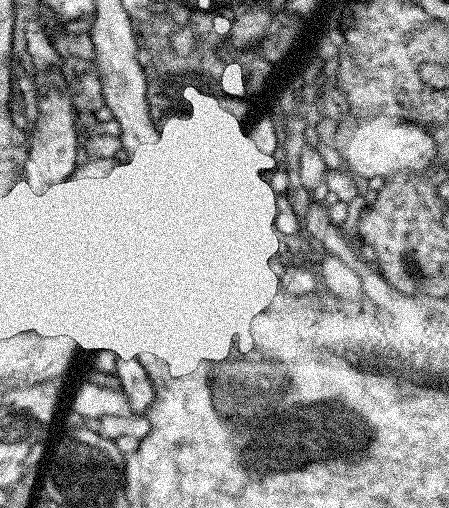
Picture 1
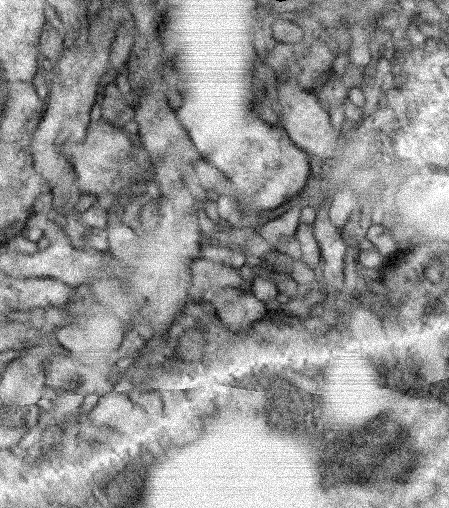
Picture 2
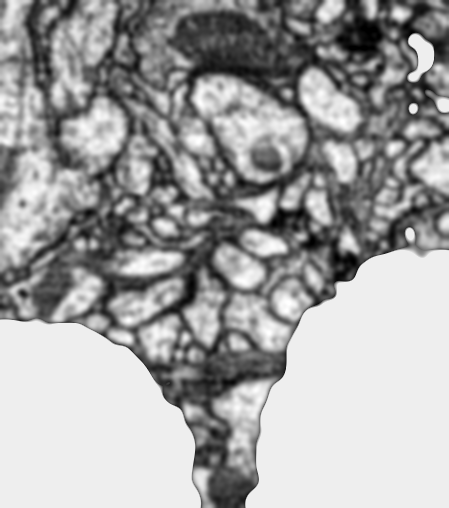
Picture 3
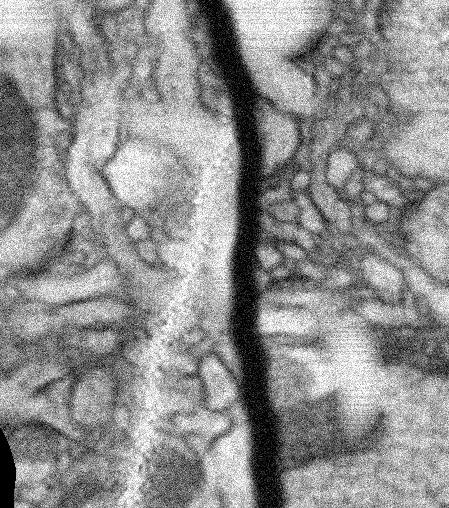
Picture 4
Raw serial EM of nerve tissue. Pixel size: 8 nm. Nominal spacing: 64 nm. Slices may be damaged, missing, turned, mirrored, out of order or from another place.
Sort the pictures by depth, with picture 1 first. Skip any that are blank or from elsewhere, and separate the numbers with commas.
1, 4, 2, 3

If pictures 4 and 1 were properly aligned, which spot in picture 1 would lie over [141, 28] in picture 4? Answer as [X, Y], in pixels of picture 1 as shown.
[88, 43]

